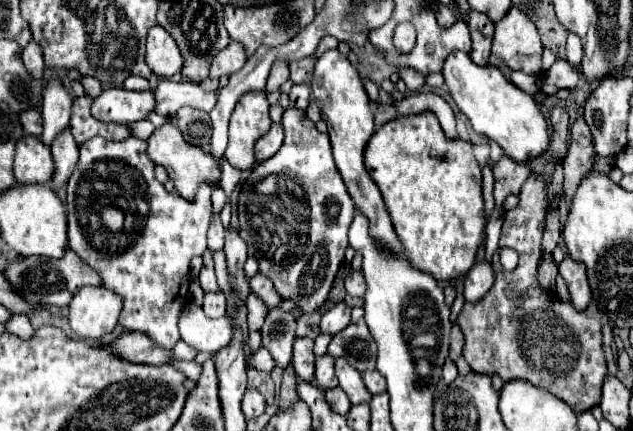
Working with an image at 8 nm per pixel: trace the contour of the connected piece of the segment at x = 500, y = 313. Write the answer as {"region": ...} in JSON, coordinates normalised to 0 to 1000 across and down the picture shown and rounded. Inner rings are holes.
{"region":[[[878,364],[856,397],[840,397],[818,448],[818,476],[796,494],[790,578],[815,578],[821,592],[818,619],[809,633],[796,629],[790,587],[784,582],[777,596],[784,633],[777,671],[755,703],[733,708],[720,749],[736,787],[730,824],[749,865],[787,870],[793,884],[828,879],[897,935],[907,958],[923,958],[948,935],[951,889],[961,870],[951,814],[951,731],[942,703],[916,726],[850,657],[856,541],[866,490],[866,425],[872,420],[875,383],[888,369],[891,364]],[[821,787],[840,791],[840,810],[825,810]]]}

